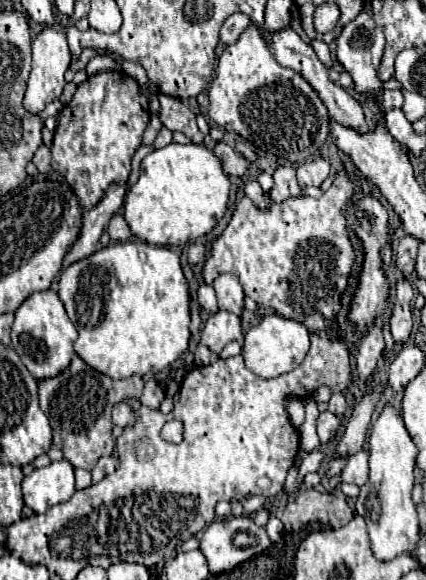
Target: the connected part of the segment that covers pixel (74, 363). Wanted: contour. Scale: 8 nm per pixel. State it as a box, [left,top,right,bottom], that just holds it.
[39,354,143,470]

